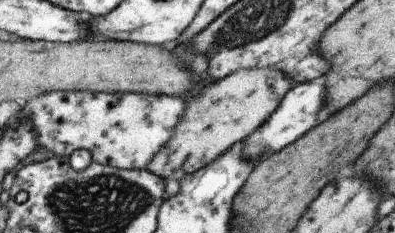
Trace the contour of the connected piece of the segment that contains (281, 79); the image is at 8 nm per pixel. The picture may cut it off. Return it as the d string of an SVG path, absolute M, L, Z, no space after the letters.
M277 68L239 69L223 80L206 85L186 103L186 115L174 139L151 161L150 171L179 183L223 156L233 145L249 138L278 111L279 104L295 85Z

